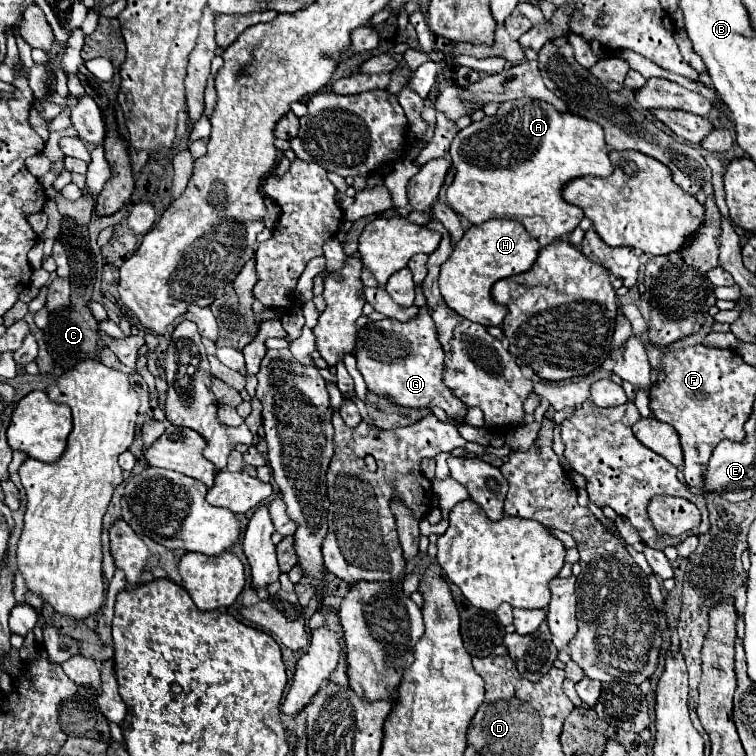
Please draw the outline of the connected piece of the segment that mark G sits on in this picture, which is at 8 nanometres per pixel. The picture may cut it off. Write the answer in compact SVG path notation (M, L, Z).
M423 307L423 311L407 323L401 323L397 319L367 321L367 325L357 333L355 357L357 369L361 371L367 389L377 397L387 399L391 405L407 409L439 407L459 423L465 421L467 405L461 399L455 399L455 395L451 395L451 389L443 383L445 351L439 343L435 323L427 307Z

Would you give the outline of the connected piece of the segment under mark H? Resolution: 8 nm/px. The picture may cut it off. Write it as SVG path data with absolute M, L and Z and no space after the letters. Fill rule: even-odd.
M495 219L485 221L483 225L471 225L461 243L453 247L451 257L441 265L439 287L447 305L457 311L461 317L481 323L485 327L501 327L507 317L507 307L495 303L491 287L503 277L511 277L527 271L539 251L539 241L533 239L519 221L513 219Z

